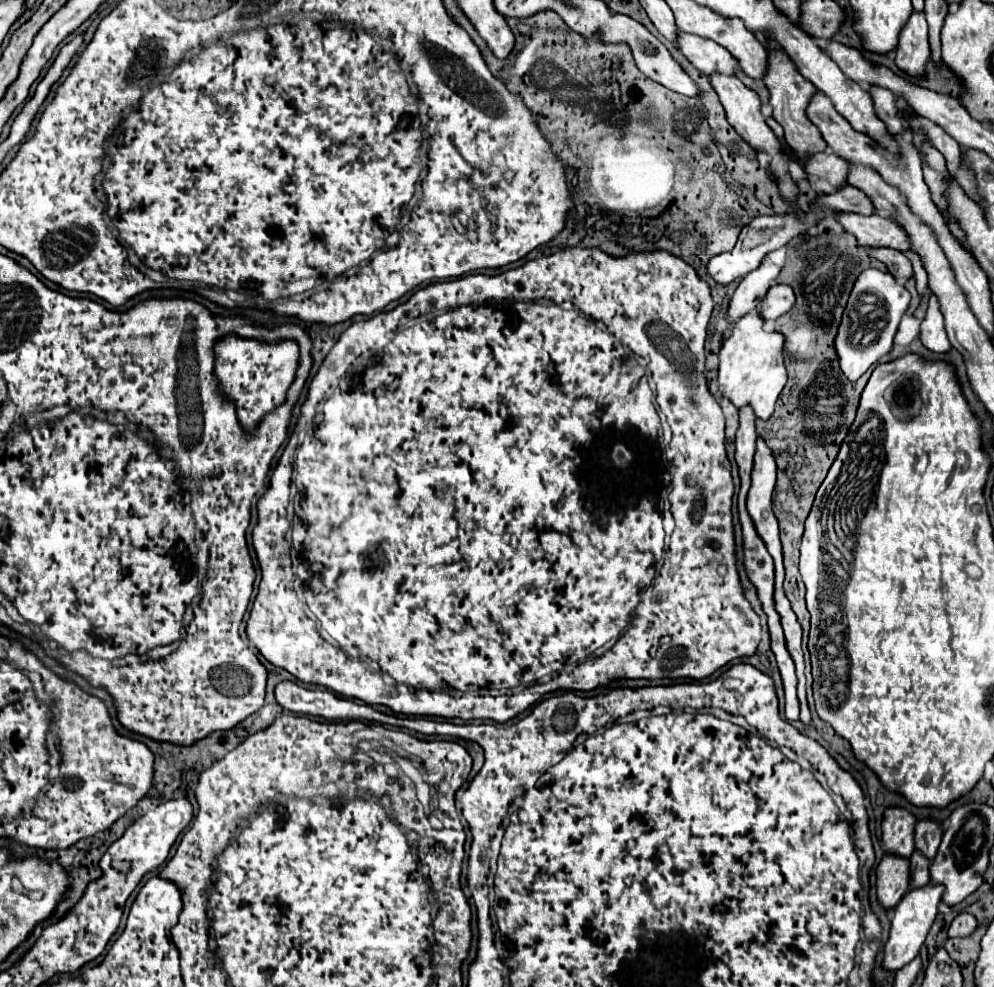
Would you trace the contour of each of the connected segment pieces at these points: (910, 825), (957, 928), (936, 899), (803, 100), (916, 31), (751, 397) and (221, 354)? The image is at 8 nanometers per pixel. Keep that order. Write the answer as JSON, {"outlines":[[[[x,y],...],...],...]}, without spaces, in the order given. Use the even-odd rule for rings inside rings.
{"outlines":[[[[888,807],[882,821],[882,843],[884,851],[910,857],[914,851],[914,829],[916,817],[904,807]]],[[[958,913],[948,929],[948,935],[954,937],[954,935],[972,935],[976,931],[976,917],[970,915],[970,913]]],[[[928,883],[924,887],[908,891],[902,897],[902,901],[894,907],[890,937],[888,937],[888,941],[884,945],[884,963],[882,965],[886,969],[898,971],[918,955],[918,951],[920,951],[920,947],[922,947],[922,943],[924,943],[924,939],[926,939],[926,935],[928,935],[928,931],[930,931],[930,927],[932,927],[932,923],[934,923],[934,919],[938,915],[942,893],[944,893],[942,885]]],[[[770,41],[770,61],[768,61],[768,71],[766,71],[764,83],[770,89],[770,105],[774,109],[774,119],[784,127],[784,139],[786,139],[790,151],[794,153],[794,157],[800,161],[814,153],[826,151],[824,137],[820,135],[818,127],[814,127],[810,123],[810,119],[806,115],[806,107],[808,107],[810,99],[814,97],[816,87],[798,73],[798,69],[790,61],[790,57],[786,57],[786,53],[774,41]]],[[[912,11],[910,19],[902,27],[896,45],[896,65],[908,75],[922,75],[930,57],[928,25],[924,11]]],[[[758,311],[746,313],[738,319],[730,333],[726,335],[720,349],[720,367],[718,381],[722,393],[740,409],[744,405],[752,405],[756,417],[768,419],[774,411],[774,403],[786,383],[786,367],[784,367],[784,341],[786,337],[778,331],[764,331],[764,319]]],[[[230,333],[214,343],[214,375],[218,379],[218,389],[226,399],[234,401],[236,417],[244,433],[254,433],[262,417],[270,415],[286,401],[286,393],[296,379],[298,355],[298,343],[294,339],[268,343],[242,339]]]]}

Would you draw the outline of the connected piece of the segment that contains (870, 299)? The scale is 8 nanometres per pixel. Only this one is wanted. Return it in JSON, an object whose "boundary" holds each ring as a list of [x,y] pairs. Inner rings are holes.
{"boundary":[[[866,269],[858,275],[836,337],[840,367],[850,381],[856,381],[866,369],[876,365],[878,359],[892,349],[898,323],[904,311],[908,309],[908,303],[910,303],[908,289],[900,285],[888,271]]]}

